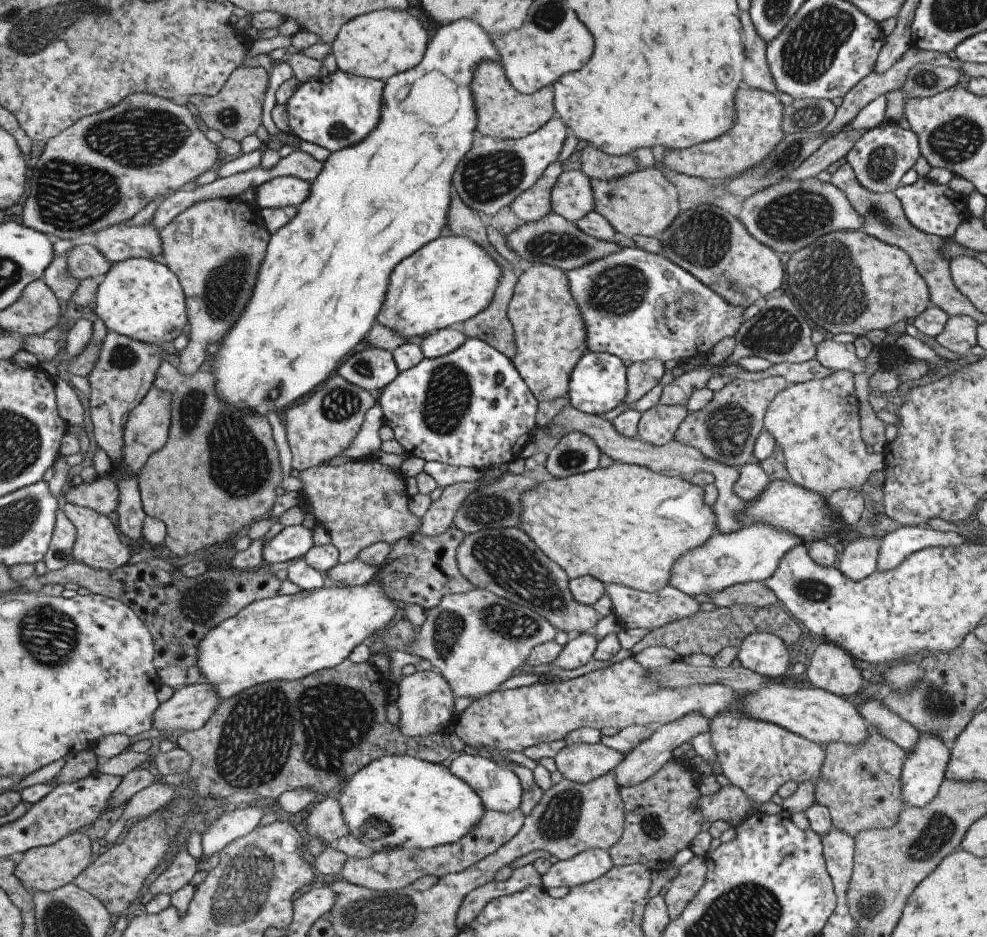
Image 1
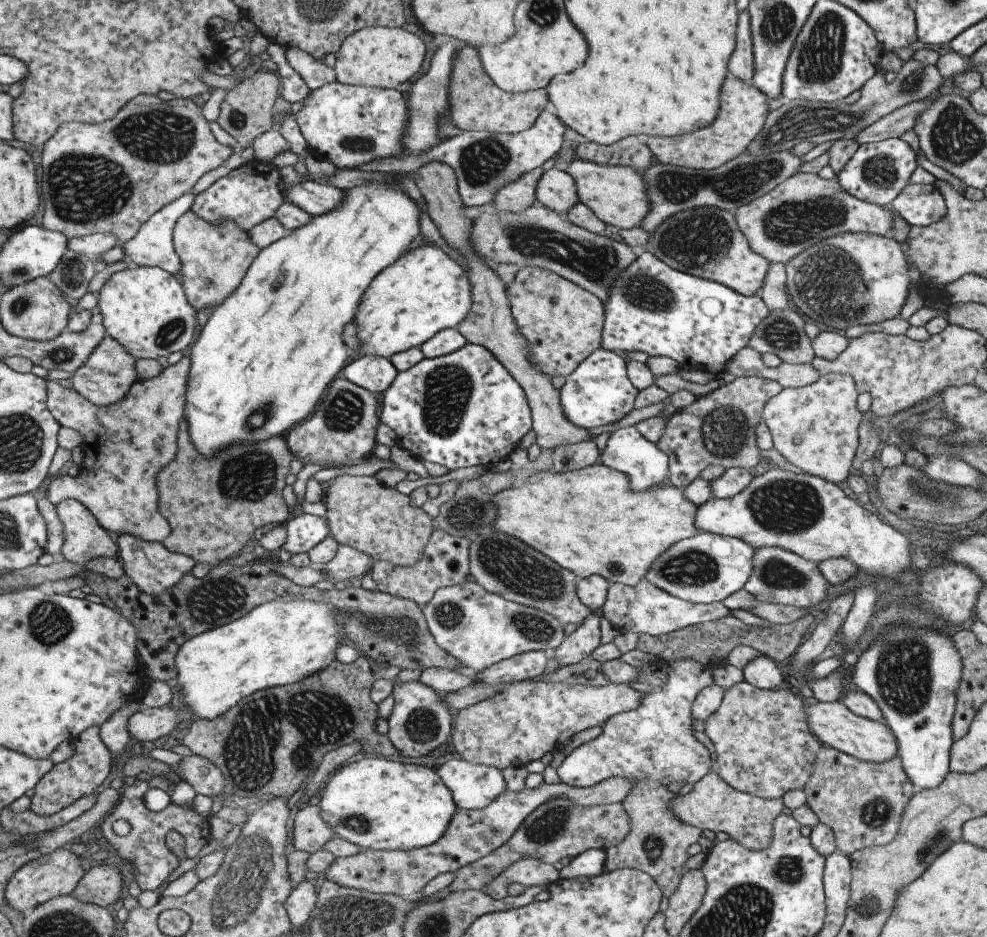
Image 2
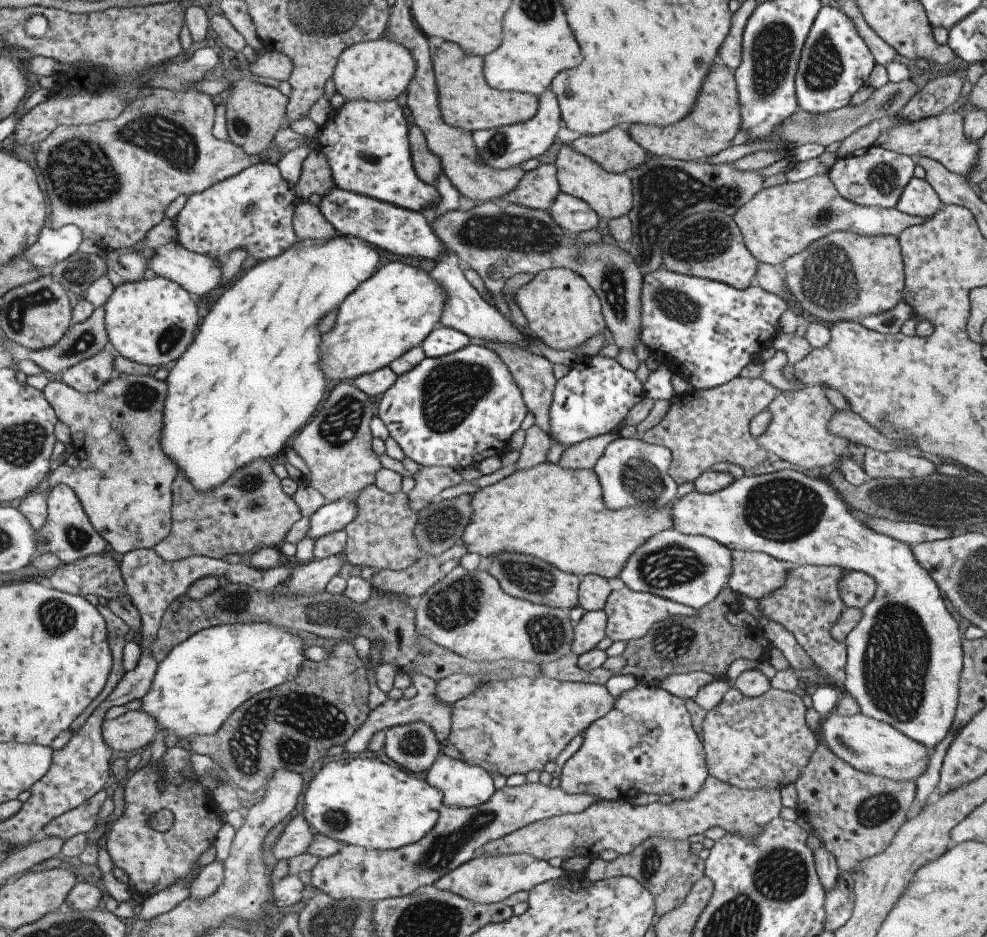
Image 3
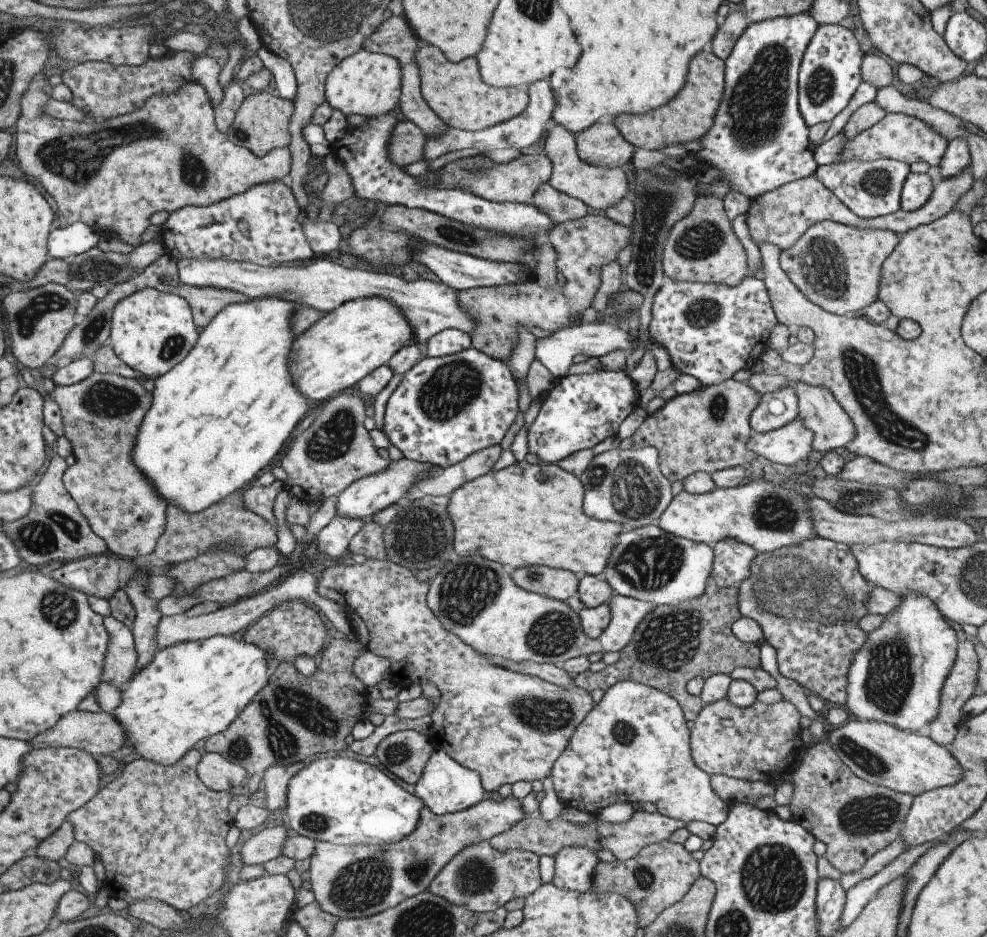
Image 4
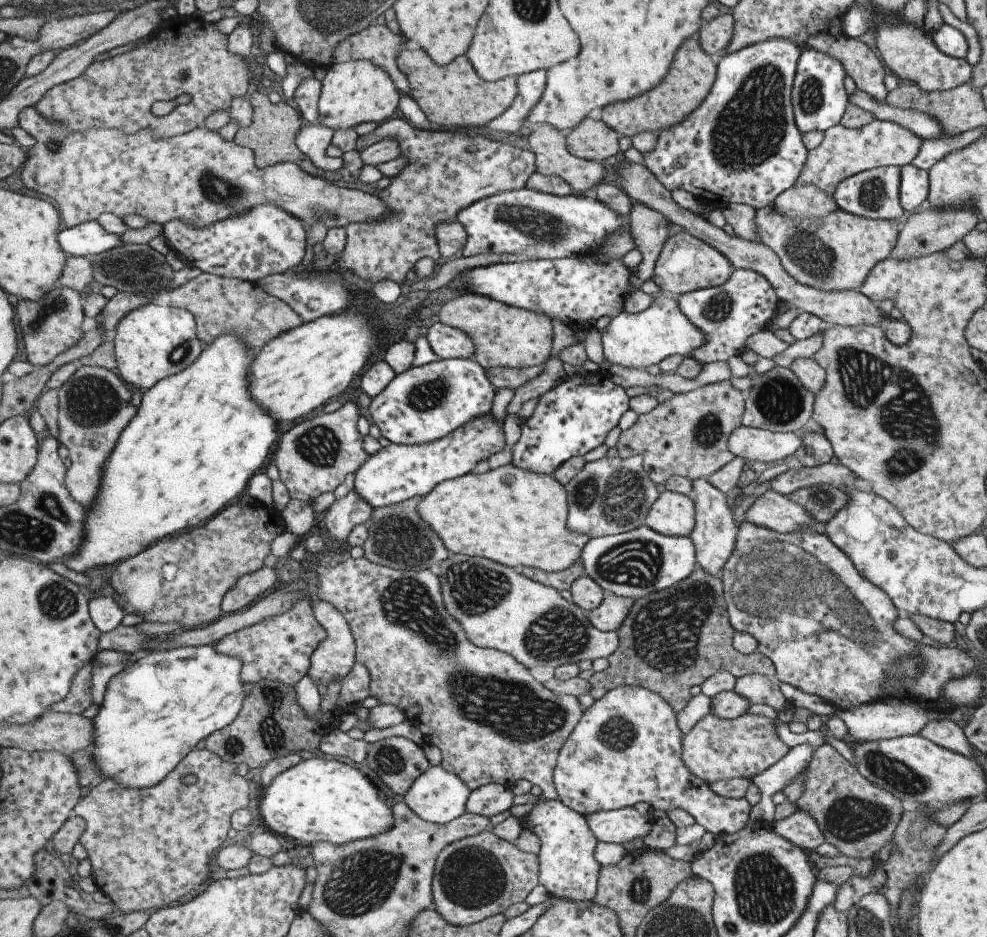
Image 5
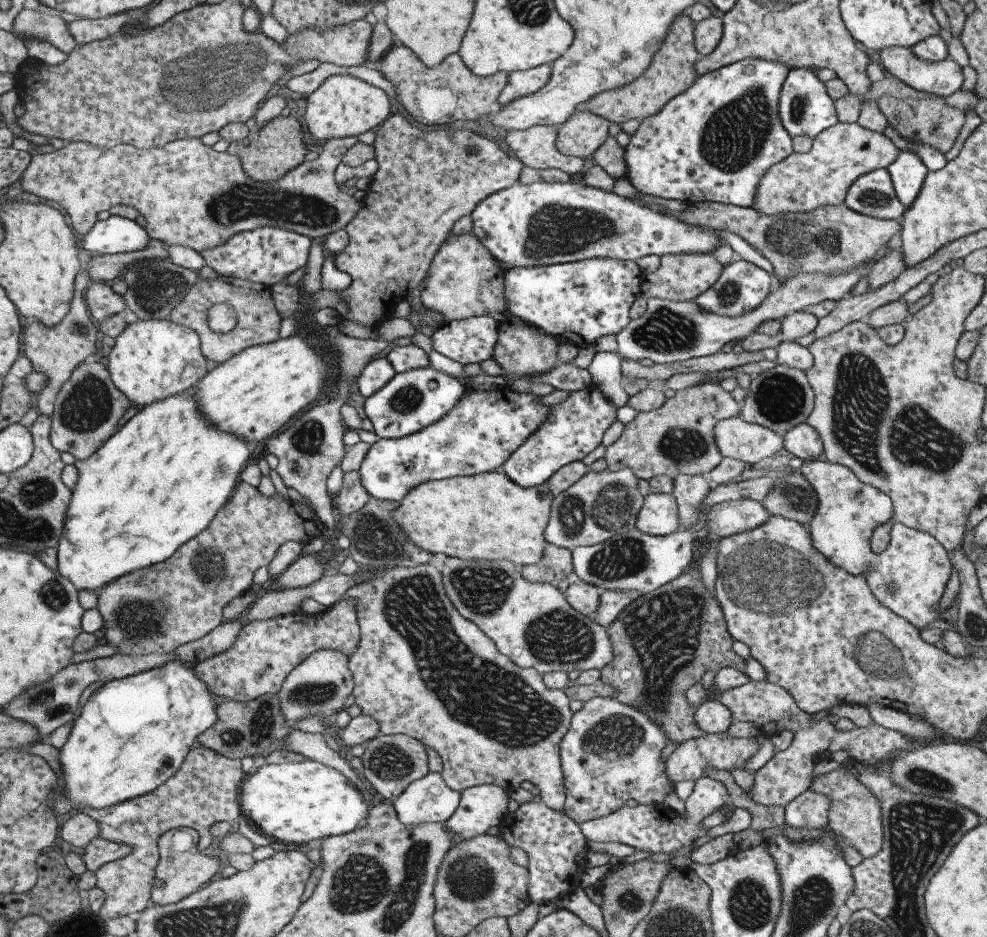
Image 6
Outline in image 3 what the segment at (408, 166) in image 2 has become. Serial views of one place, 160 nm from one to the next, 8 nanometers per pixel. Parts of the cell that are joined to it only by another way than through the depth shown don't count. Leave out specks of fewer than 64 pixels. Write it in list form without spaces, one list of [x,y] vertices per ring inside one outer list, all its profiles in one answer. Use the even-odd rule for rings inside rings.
[[[542,92],[537,98],[533,118],[496,129],[483,129],[470,133],[480,161],[487,163],[488,167],[506,169],[517,166],[529,158],[537,158],[549,148],[549,145],[555,140],[555,132],[562,125],[560,112],[557,108],[557,100],[551,92]]]

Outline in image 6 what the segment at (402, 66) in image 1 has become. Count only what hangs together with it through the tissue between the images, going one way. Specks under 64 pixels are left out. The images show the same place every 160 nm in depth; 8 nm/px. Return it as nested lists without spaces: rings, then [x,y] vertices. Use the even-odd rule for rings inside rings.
[[[331,75],[306,96],[303,120],[311,138],[325,142],[374,131],[389,116],[389,110],[389,98],[380,88],[351,75]]]

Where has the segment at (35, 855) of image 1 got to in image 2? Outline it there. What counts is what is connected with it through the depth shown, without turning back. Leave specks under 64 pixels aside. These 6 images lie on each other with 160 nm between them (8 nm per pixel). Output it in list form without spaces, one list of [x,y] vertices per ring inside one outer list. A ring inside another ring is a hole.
[[[69,849],[43,851],[43,855],[20,868],[8,882],[5,896],[10,910],[25,915],[45,901],[71,894],[75,884],[81,880],[81,874],[83,870],[79,866],[79,860]]]

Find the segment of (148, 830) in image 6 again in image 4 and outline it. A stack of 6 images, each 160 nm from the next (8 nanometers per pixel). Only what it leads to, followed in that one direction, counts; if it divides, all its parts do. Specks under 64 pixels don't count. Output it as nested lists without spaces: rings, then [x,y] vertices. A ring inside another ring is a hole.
[[[189,749],[183,758],[180,758],[174,765],[163,766],[146,761],[145,759],[135,759],[125,763],[120,777],[114,777],[109,784],[95,793],[95,796],[85,802],[83,806],[69,812],[68,821],[73,827],[73,839],[78,842],[84,842],[89,847],[93,846],[94,857],[101,861],[105,874],[103,887],[109,898],[121,898],[124,901],[133,899],[150,898],[160,900],[162,903],[173,907],[175,910],[189,910],[191,906],[199,904],[211,896],[217,889],[221,888],[224,882],[223,875],[228,870],[228,859],[230,858],[229,849],[225,845],[224,838],[227,831],[232,826],[233,818],[229,816],[227,804],[232,796],[232,791],[214,791],[207,788],[196,775],[196,766],[201,756],[195,749]]]

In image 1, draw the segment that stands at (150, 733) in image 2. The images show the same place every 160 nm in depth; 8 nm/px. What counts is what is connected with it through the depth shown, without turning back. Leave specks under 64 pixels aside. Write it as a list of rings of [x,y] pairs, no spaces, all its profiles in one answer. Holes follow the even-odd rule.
[[[207,682],[188,684],[175,689],[171,698],[166,702],[159,703],[157,710],[153,712],[151,734],[171,734],[179,731],[197,730],[211,718],[211,714],[215,712],[219,701],[219,696],[215,694],[215,688],[211,684],[207,684]]]

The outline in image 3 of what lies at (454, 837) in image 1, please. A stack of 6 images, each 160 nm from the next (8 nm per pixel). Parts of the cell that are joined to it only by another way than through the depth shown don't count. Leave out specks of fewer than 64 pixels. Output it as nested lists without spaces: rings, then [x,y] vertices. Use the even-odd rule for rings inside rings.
[[[347,759],[331,761],[318,769],[303,796],[302,817],[311,830],[345,845],[357,845],[371,850],[393,850],[414,843],[435,824],[442,794],[429,786],[422,776],[397,770],[378,759]]]

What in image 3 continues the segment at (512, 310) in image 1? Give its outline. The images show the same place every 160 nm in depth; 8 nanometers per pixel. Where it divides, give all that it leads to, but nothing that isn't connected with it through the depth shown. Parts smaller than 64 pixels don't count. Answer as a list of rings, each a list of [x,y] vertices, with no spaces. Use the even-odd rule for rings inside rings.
[[[568,268],[545,269],[520,286],[511,296],[511,302],[521,310],[528,322],[528,330],[538,336],[543,344],[555,350],[569,350],[585,342],[587,338],[602,333],[605,323],[600,313],[600,302],[587,281],[577,272]]]

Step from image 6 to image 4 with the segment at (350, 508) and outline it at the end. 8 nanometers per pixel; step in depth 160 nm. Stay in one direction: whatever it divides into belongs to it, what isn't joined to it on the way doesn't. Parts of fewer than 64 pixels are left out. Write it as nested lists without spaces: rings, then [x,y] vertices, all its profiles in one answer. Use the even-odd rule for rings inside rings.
[[[333,515],[329,523],[319,530],[313,537],[316,549],[321,554],[327,554],[333,559],[338,559],[347,554],[351,537],[359,530],[363,520]]]

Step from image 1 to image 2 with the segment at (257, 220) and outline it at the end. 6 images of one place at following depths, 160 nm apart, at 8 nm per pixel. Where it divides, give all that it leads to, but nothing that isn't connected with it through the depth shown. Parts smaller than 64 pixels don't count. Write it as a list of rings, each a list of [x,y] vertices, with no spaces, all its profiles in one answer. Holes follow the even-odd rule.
[[[190,210],[185,211],[174,224],[172,245],[180,260],[180,280],[187,302],[197,311],[205,306],[215,307],[234,292],[251,262],[260,251],[247,241],[246,233],[235,225],[224,221],[219,225],[209,225],[201,221]],[[186,353],[173,365],[161,369],[159,374],[145,380],[135,380],[127,392],[116,402],[97,406],[84,399],[74,388],[62,387],[57,381],[46,385],[46,405],[54,418],[64,427],[78,431],[83,453],[78,473],[70,477],[67,473],[55,475],[46,489],[46,498],[54,505],[65,499],[73,499],[90,510],[99,526],[108,533],[131,535],[142,541],[161,544],[170,534],[169,523],[158,511],[158,472],[176,455],[176,432],[183,416],[184,390],[186,387],[189,359]]]

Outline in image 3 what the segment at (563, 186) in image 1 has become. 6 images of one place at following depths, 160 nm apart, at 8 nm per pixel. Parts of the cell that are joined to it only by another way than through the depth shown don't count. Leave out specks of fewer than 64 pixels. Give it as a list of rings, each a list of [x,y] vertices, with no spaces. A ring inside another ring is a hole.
[[[539,163],[535,169],[525,171],[515,188],[495,202],[545,211],[551,201],[554,201],[558,188],[555,165]]]

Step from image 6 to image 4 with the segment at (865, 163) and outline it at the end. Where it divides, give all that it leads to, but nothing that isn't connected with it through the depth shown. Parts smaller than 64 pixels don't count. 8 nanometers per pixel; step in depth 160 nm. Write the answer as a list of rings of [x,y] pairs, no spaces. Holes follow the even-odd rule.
[[[885,113],[876,124],[862,130],[853,138],[845,138],[838,157],[831,163],[845,161],[874,161],[877,159],[895,159],[911,164],[911,162],[926,162],[928,166],[937,166],[945,152],[947,142],[930,130],[923,122],[902,114]]]

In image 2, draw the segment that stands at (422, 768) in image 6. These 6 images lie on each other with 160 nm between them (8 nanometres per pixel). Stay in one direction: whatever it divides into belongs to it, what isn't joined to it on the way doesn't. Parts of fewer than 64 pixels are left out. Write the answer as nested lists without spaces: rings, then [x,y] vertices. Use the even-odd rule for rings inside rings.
[[[407,682],[392,688],[394,704],[390,717],[384,725],[387,727],[386,737],[394,749],[403,758],[423,759],[433,753],[440,745],[444,745],[451,732],[451,717],[448,708],[440,701],[437,693],[419,682]]]

